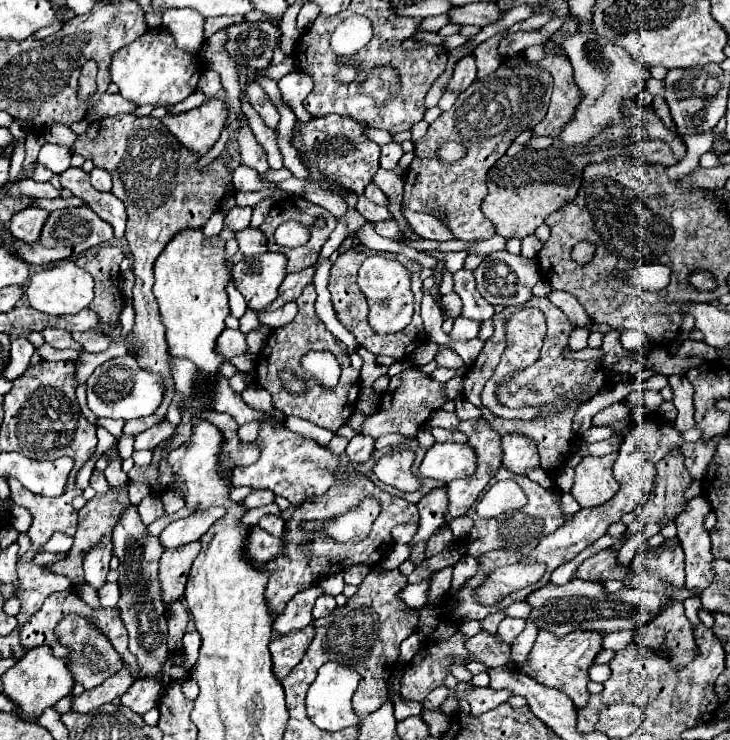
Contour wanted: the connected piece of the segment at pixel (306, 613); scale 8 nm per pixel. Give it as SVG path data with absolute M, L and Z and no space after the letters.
M310 586L308 590L296 594L284 614L278 616L278 620L274 620L272 628L278 632L278 634L286 634L286 632L292 632L292 630L300 630L304 626L308 626L312 622L312 606L316 602L318 596L322 596L322 588L320 586Z

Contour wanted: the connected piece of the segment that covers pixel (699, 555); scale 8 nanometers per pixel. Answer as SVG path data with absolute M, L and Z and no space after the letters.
M704 496L692 498L682 516L676 518L678 540L686 554L686 588L704 590L712 582L712 560L710 534L704 528L704 518L710 512L710 504Z

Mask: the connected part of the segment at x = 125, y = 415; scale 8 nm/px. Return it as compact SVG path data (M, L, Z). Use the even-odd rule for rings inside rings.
M128 354L100 364L88 378L88 408L98 418L132 420L152 416L152 412L156 412L156 408L160 406L162 396L164 396L164 382L160 380L160 376L144 372L144 368L140 368L136 360L132 360L132 356Z

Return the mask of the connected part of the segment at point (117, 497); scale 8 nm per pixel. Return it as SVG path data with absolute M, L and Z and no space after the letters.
M110 488L106 494L102 494L102 496L98 494L98 496L94 496L92 500L88 500L86 506L78 512L78 532L76 532L76 536L74 536L74 546L72 546L68 558L66 558L64 562L58 562L58 564L50 566L50 570L68 576L68 578L74 582L74 586L82 586L82 584L86 582L86 580L84 580L84 570L82 570L84 554L86 554L102 536L108 536L108 534L112 532L112 528L116 526L116 520L120 518L120 514L122 514L122 510L124 510L126 504L128 504L128 490L126 490L126 488L122 488L122 490L112 490L112 488Z

